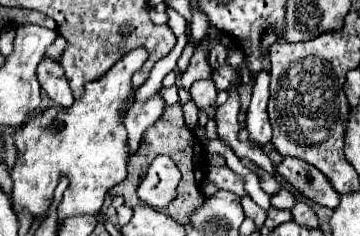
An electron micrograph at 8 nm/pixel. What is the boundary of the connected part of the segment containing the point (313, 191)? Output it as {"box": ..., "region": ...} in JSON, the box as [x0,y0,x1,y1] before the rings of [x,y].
{"box":[276,156,340,210],"region":[[[286,156],[282,164],[278,164],[276,172],[282,174],[300,194],[314,200],[316,204],[332,208],[332,210],[338,206],[340,194],[330,186],[328,178],[314,166],[302,162],[300,158]]]}

